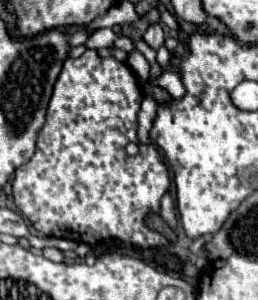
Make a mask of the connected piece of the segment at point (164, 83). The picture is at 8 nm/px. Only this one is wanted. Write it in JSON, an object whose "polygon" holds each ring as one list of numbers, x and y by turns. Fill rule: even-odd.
{"polygon":[[163,71,153,83,159,85,161,89,165,89,165,91,167,91,171,97,175,97,175,99,181,99,183,93,185,93,185,87,183,87,179,75,177,75,177,73,171,73,171,71]]}

